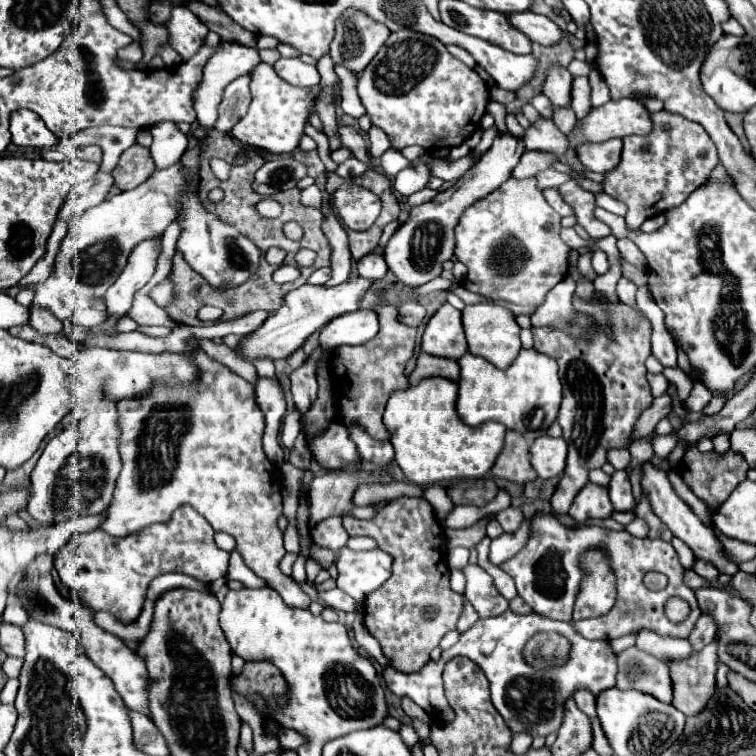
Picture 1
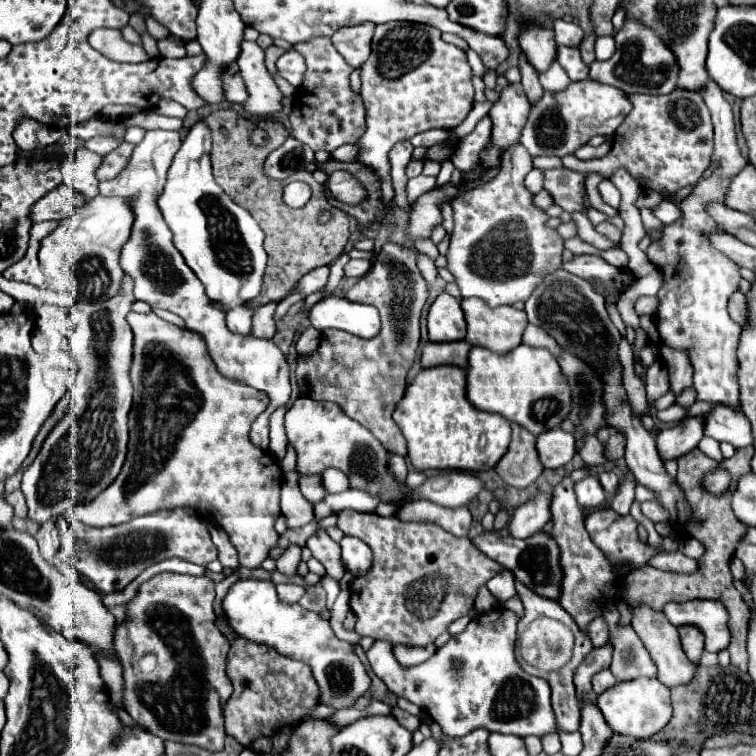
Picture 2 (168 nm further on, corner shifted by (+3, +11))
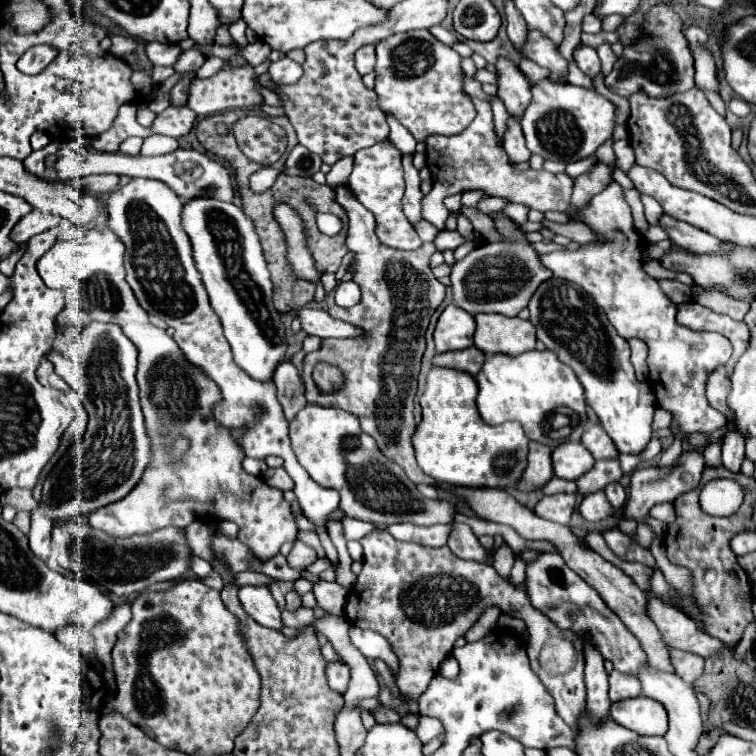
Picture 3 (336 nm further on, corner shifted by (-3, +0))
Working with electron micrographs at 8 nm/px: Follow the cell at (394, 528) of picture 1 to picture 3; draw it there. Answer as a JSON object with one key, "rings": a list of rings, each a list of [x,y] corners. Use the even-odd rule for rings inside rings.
{"rings":[[[371,531],[359,543],[363,545],[363,551],[365,551],[363,569],[357,577],[355,587],[349,591],[349,601],[347,601],[347,607],[345,607],[345,615],[351,621],[351,625],[355,625],[359,629],[371,629],[371,631],[383,635],[389,641],[393,653],[399,657],[399,663],[401,663],[401,667],[399,667],[399,691],[401,693],[417,699],[427,689],[429,681],[437,675],[437,669],[439,669],[441,661],[445,657],[449,657],[457,637],[465,635],[465,631],[477,621],[479,613],[485,607],[497,605],[503,611],[507,611],[507,613],[525,621],[527,635],[529,635],[527,653],[529,653],[529,659],[531,659],[531,667],[539,675],[539,679],[543,681],[543,685],[547,687],[551,697],[555,699],[557,715],[575,733],[579,731],[579,717],[583,715],[583,709],[585,709],[585,679],[583,679],[585,659],[583,659],[583,651],[579,651],[581,655],[577,657],[575,667],[563,677],[549,677],[549,673],[545,673],[537,665],[539,639],[545,639],[549,631],[561,631],[561,629],[555,627],[555,623],[549,623],[549,619],[545,619],[545,615],[541,615],[541,611],[537,611],[537,607],[533,607],[533,603],[529,603],[529,595],[525,595],[525,585],[513,585],[511,577],[501,579],[501,575],[497,575],[497,571],[493,571],[491,565],[459,559],[457,555],[453,555],[453,551],[449,551],[449,547],[435,549],[435,547],[425,547],[425,545],[419,545],[419,543],[397,541],[397,539],[393,539],[393,535],[389,531]]]}

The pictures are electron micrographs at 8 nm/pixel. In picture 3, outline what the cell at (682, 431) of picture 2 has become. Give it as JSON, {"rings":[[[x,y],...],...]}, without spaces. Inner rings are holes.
{"rings":[[[685,451],[681,453],[681,457],[677,459],[677,463],[671,467],[645,467],[645,469],[637,469],[633,475],[631,475],[631,487],[629,487],[629,503],[623,511],[623,517],[627,519],[635,519],[635,521],[643,521],[647,519],[651,529],[657,533],[657,535],[663,535],[667,531],[667,525],[661,523],[661,521],[655,521],[651,519],[647,513],[653,505],[657,503],[663,503],[663,501],[673,501],[677,499],[681,493],[685,491],[691,491],[699,485],[699,479],[701,479],[701,473],[703,473],[703,467],[705,467],[705,459],[699,451]]]}

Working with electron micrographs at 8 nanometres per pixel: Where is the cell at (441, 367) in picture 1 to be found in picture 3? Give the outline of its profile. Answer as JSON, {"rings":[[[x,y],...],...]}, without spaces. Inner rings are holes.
{"rings":[[[469,347],[463,351],[449,351],[433,357],[433,367],[449,367],[449,369],[459,369],[469,375],[477,375],[481,365],[485,361],[485,353],[479,351],[477,347]]]}

